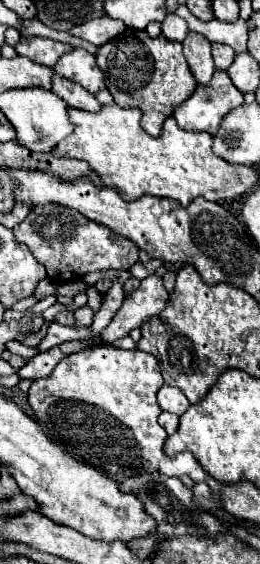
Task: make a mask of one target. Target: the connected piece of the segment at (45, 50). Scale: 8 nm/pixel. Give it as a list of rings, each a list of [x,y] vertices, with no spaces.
[[[22,37],[22,41],[16,45],[18,55],[24,55],[46,67],[54,67],[56,61],[70,49],[72,49],[72,45],[58,43],[58,41],[52,41],[46,37]]]

